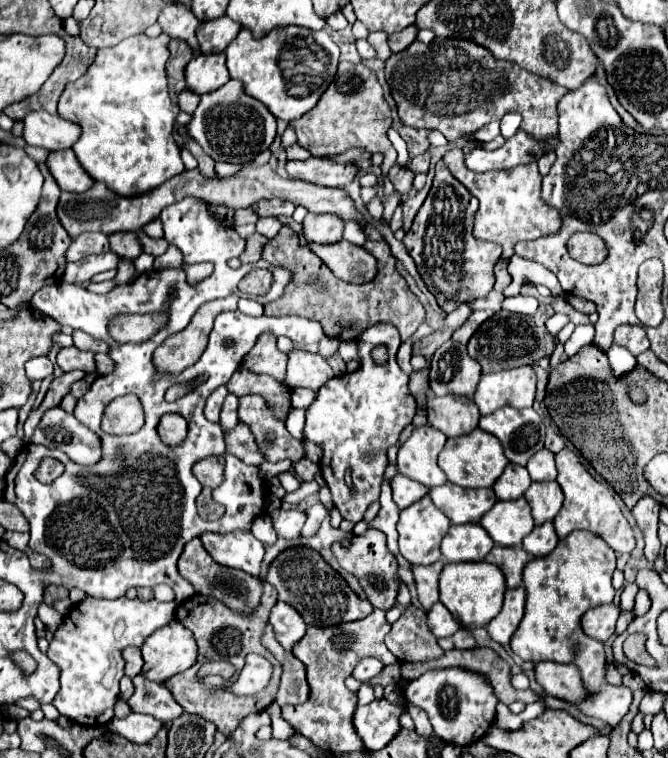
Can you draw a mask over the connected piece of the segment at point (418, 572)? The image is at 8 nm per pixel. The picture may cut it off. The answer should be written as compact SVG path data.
M444 561L412 569L414 579L416 579L418 599L424 607L424 611L428 611L432 607L432 603L438 601L438 575L440 575L442 567L444 567Z

